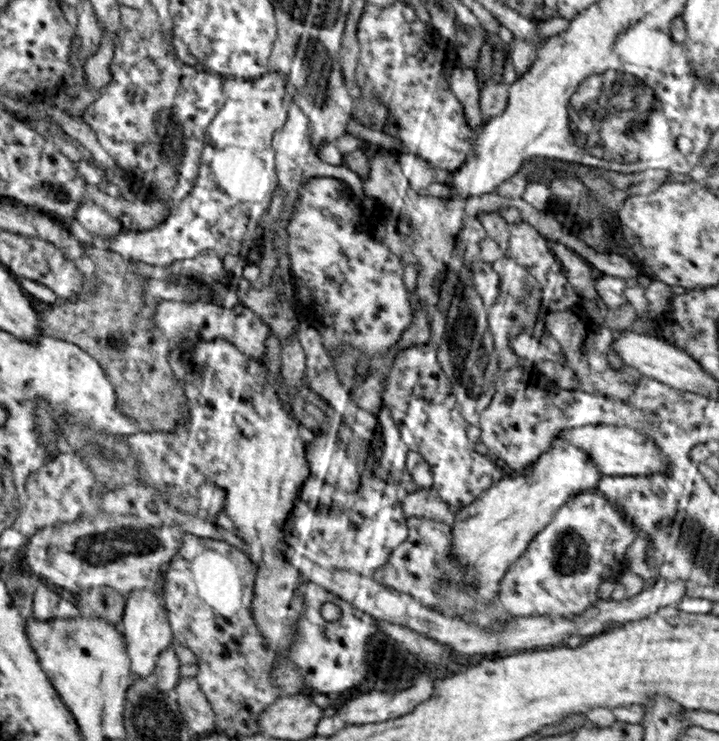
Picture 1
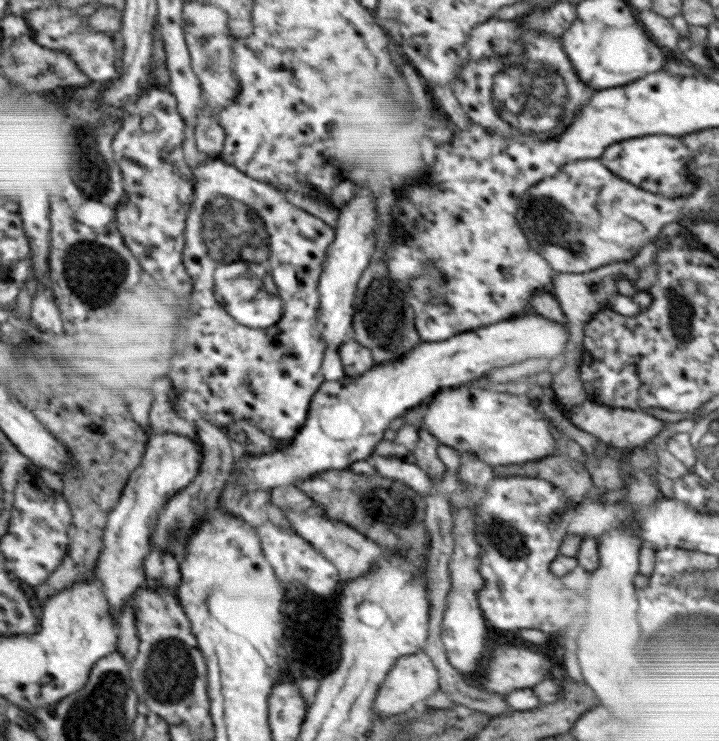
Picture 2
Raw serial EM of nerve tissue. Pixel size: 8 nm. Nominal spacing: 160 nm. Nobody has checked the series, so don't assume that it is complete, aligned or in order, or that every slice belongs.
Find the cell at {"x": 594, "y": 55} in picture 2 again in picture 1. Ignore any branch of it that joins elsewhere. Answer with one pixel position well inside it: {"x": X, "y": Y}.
{"x": 717, "y": 22}

